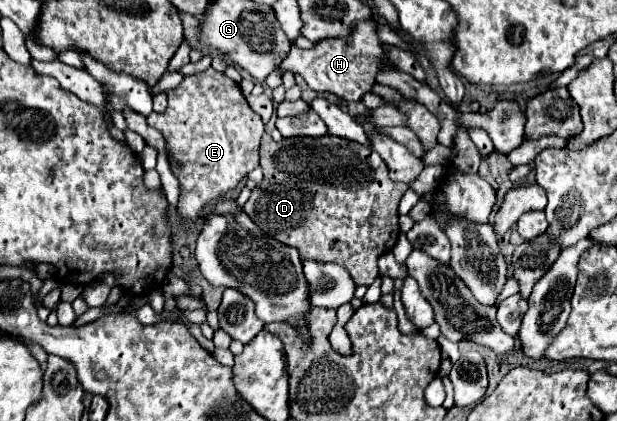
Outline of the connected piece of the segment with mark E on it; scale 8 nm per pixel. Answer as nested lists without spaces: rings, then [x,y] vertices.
[[[212,67],[200,75],[184,77],[184,81],[168,91],[168,107],[164,113],[150,113],[148,125],[158,129],[166,141],[166,155],[174,177],[180,181],[180,197],[176,213],[184,219],[182,229],[196,227],[204,207],[224,193],[232,191],[258,163],[258,147],[264,123],[244,99],[238,83]]]

